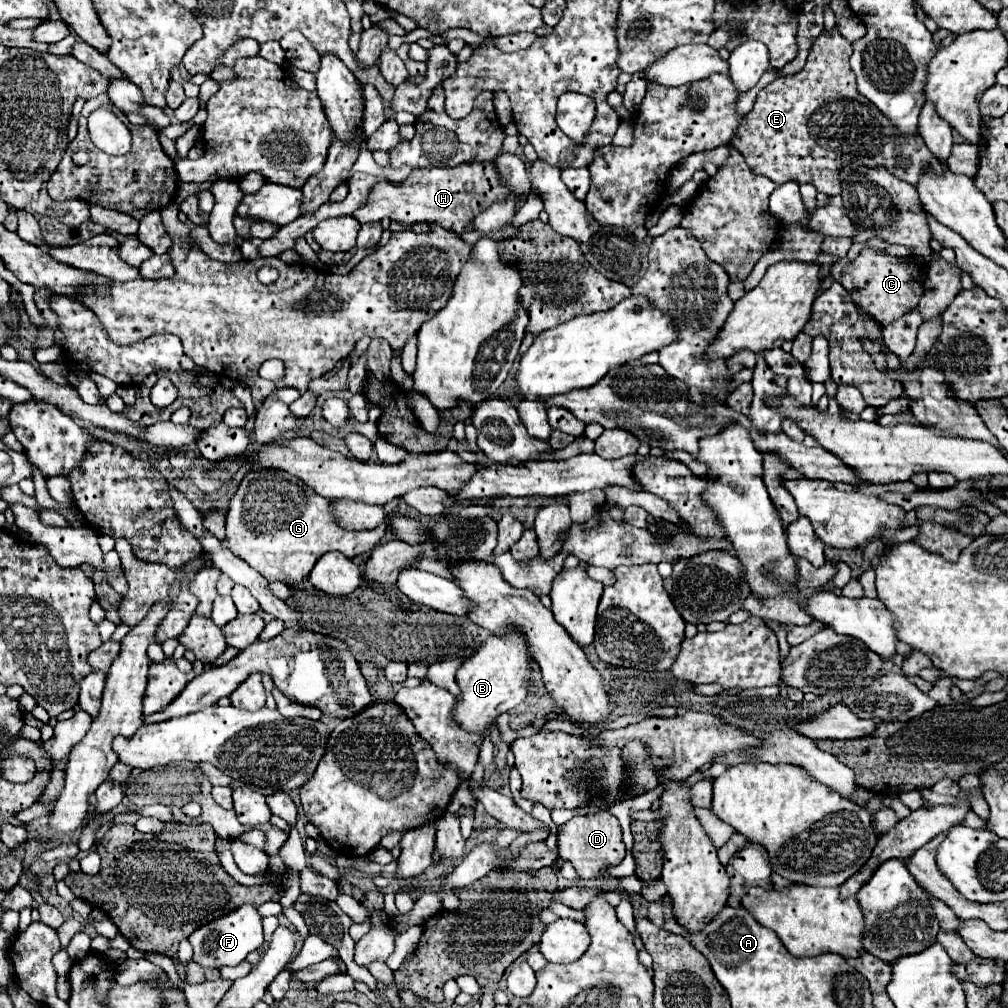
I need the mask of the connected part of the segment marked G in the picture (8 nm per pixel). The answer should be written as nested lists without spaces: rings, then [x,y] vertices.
[[[250,470],[246,476],[244,476],[244,480],[240,482],[240,486],[238,486],[238,492],[234,494],[234,498],[232,498],[232,502],[230,502],[230,510],[228,510],[228,516],[226,516],[226,542],[222,542],[226,548],[230,548],[236,556],[240,556],[244,562],[248,562],[254,570],[258,570],[268,582],[274,582],[274,580],[280,580],[280,582],[286,582],[286,584],[300,584],[302,580],[304,580],[304,576],[308,576],[310,574],[310,570],[312,570],[312,566],[316,564],[316,560],[322,556],[322,554],[326,554],[326,552],[330,552],[330,550],[338,550],[338,552],[342,552],[344,556],[348,556],[348,558],[354,558],[354,556],[360,556],[360,554],[366,554],[366,552],[372,552],[372,548],[376,546],[376,544],[380,544],[384,538],[388,538],[390,536],[390,528],[388,528],[388,524],[384,522],[384,524],[380,524],[380,526],[376,526],[376,528],[372,528],[372,530],[344,530],[338,522],[336,522],[336,516],[332,514],[332,502],[328,500],[328,498],[324,498],[324,496],[320,496],[320,494],[316,494],[310,486],[304,486],[304,482],[300,482],[298,478],[292,478],[290,474],[284,474],[284,470],[280,472],[280,470]]]

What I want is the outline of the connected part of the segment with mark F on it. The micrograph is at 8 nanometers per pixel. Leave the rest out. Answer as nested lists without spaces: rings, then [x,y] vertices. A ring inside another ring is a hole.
[[[244,904],[232,914],[224,918],[212,920],[190,934],[190,944],[194,948],[194,960],[202,968],[220,968],[220,966],[236,966],[240,964],[250,952],[258,950],[264,944],[264,930],[262,930],[262,916],[258,914],[254,904]]]

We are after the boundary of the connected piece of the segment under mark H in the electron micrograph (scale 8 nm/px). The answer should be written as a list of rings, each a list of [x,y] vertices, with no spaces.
[[[472,162],[456,168],[432,168],[432,170],[414,170],[404,182],[392,184],[392,182],[380,182],[372,188],[368,204],[354,212],[354,218],[360,224],[372,224],[382,222],[388,218],[390,222],[402,224],[402,226],[414,226],[414,224],[438,224],[446,230],[452,230],[454,234],[464,234],[466,228],[472,230],[470,222],[472,218],[490,206],[494,200],[502,200],[508,194],[502,180],[498,180],[498,174],[494,172],[492,164],[484,162]]]

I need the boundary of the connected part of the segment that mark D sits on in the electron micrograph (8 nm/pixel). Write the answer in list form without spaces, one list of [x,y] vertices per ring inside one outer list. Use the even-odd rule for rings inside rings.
[[[602,808],[592,814],[584,814],[584,816],[574,816],[572,820],[560,826],[558,852],[562,860],[572,862],[578,876],[582,878],[596,876],[602,868],[616,866],[624,858],[624,842],[622,842],[622,830],[620,830],[618,818],[612,816],[608,808]]]

